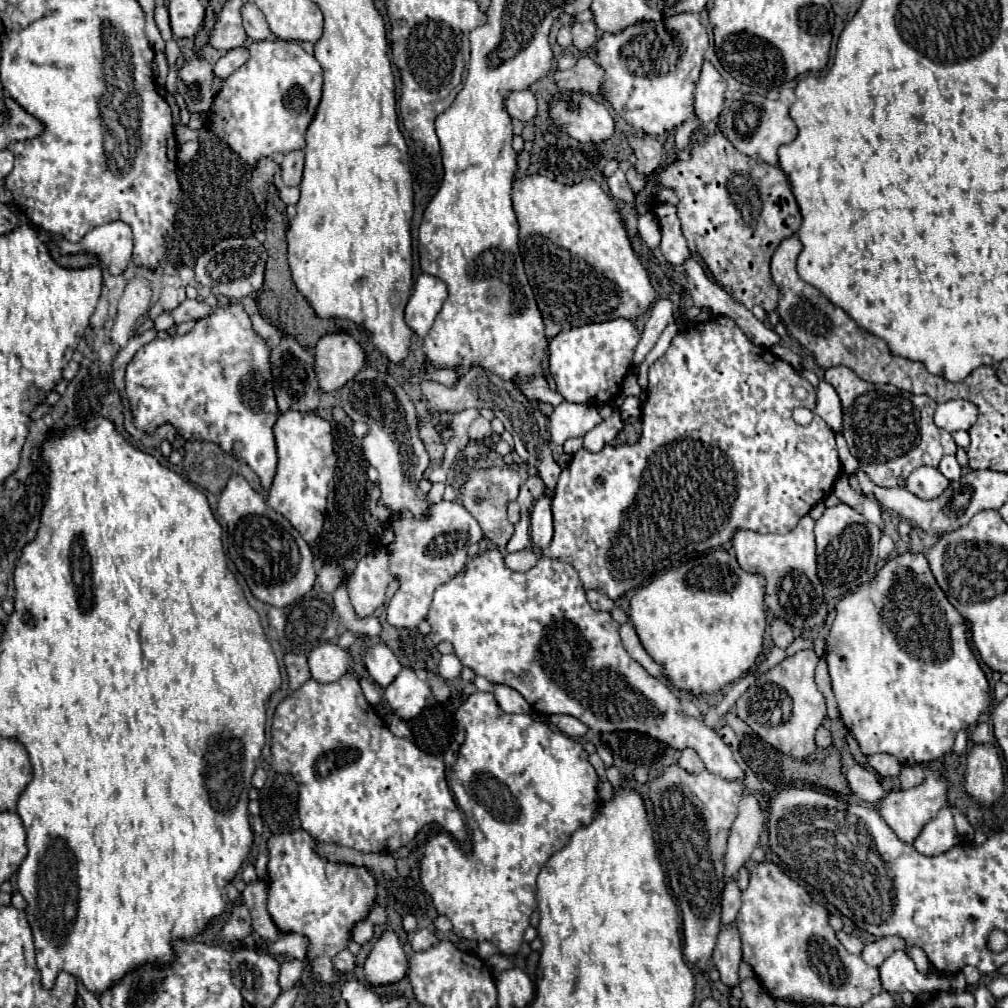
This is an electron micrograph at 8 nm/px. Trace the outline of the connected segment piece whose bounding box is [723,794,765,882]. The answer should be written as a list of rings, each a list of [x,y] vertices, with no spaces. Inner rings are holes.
[[[745,794],[739,804],[739,816],[731,826],[731,836],[725,854],[725,874],[723,874],[725,882],[733,880],[739,868],[749,862],[751,852],[759,842],[763,826],[765,826],[763,808],[751,794]]]

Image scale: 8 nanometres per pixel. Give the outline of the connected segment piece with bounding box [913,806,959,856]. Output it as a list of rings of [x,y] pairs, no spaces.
[[[943,806],[937,814],[937,818],[933,818],[923,832],[917,836],[915,840],[915,850],[919,854],[925,856],[939,856],[943,852],[949,852],[955,844],[959,842],[959,836],[955,832],[955,824],[953,824],[953,816],[949,806]]]

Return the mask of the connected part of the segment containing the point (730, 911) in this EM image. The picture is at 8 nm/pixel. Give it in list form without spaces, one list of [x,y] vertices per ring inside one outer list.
[[[729,882],[725,884],[721,898],[721,924],[735,924],[739,908],[741,908],[741,890],[737,888],[737,882]]]

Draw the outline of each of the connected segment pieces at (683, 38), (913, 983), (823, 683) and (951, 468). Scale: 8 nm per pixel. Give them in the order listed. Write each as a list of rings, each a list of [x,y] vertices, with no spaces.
[[[691,12],[659,22],[643,20],[617,34],[605,32],[595,44],[595,64],[605,72],[599,94],[629,126],[649,136],[661,136],[693,114],[693,92],[707,46],[707,32]]]
[[[895,950],[879,968],[883,990],[887,992],[929,992],[943,990],[943,978],[939,974],[923,974],[915,968],[911,956],[905,950]]]
[[[819,658],[819,664],[817,664],[817,670],[815,670],[815,682],[819,686],[819,690],[823,692],[825,700],[827,700],[827,706],[835,706],[835,696],[831,692],[831,678],[829,678],[829,672],[827,672],[827,662],[825,658]]]
[[[945,456],[941,460],[941,464],[939,464],[939,470],[949,480],[959,480],[959,476],[961,476],[961,466],[957,464],[957,458],[955,456]]]

